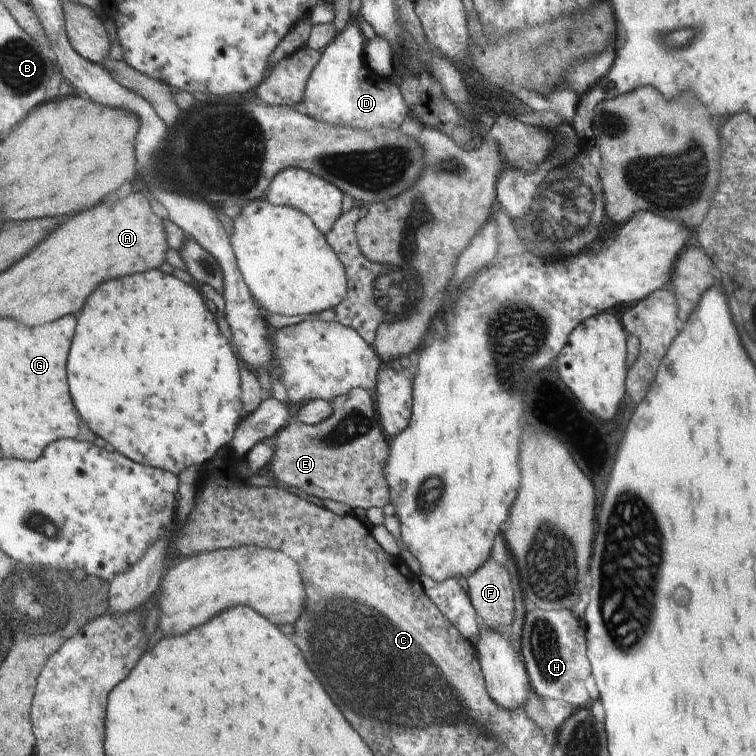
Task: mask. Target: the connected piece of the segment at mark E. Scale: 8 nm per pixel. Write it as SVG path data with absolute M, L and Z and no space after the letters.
M355 388L331 404L335 412L325 422L289 424L277 433L269 472L287 488L297 488L323 501L337 501L363 510L388 506L392 497L385 468L392 446L390 437L383 434L383 422L371 392Z

